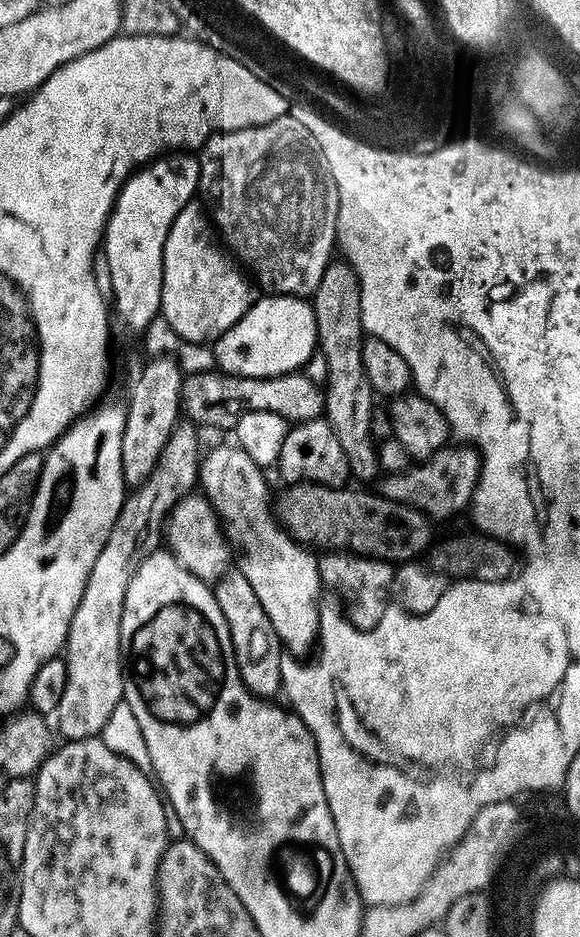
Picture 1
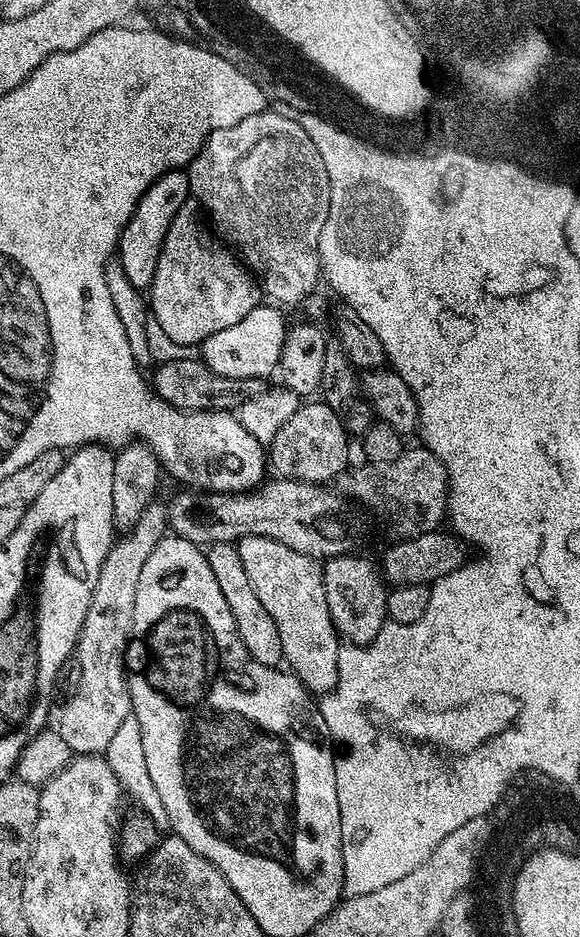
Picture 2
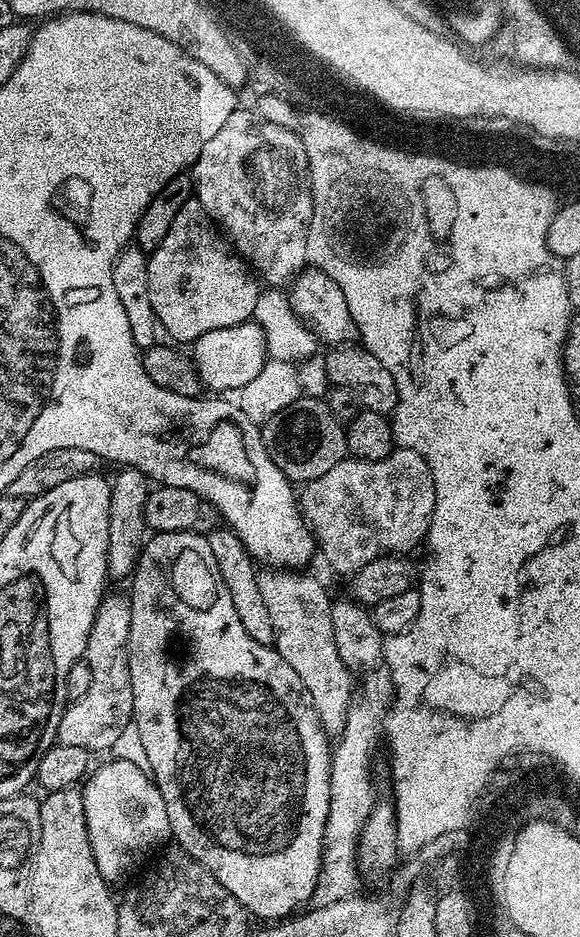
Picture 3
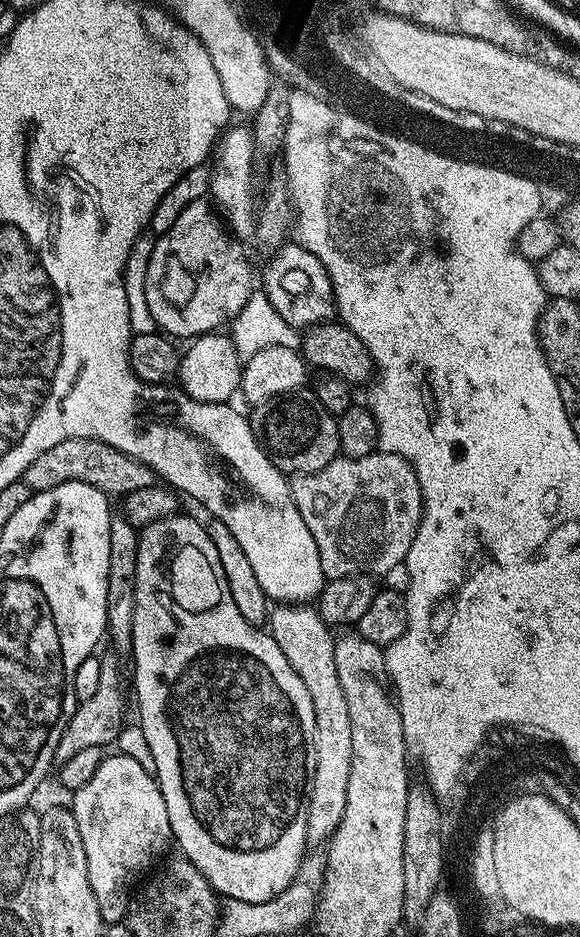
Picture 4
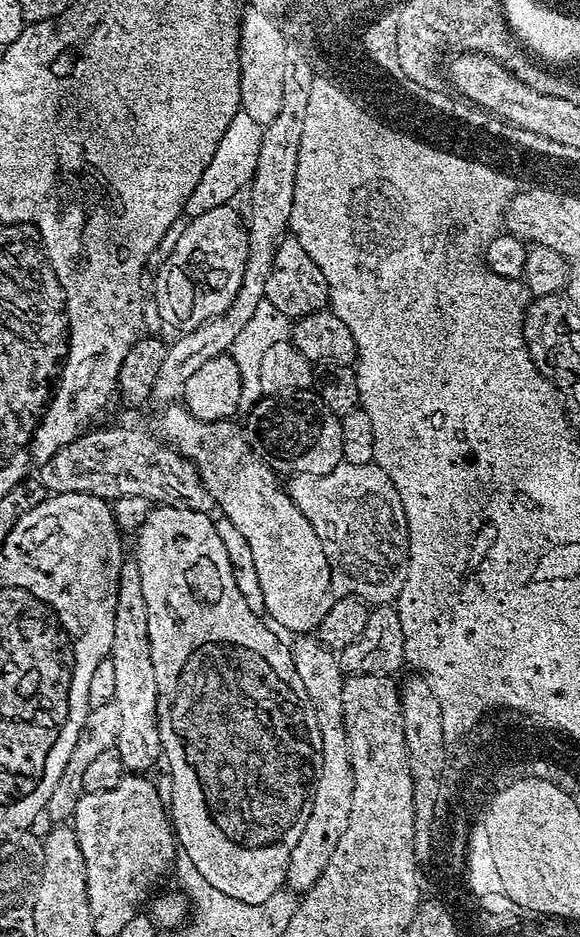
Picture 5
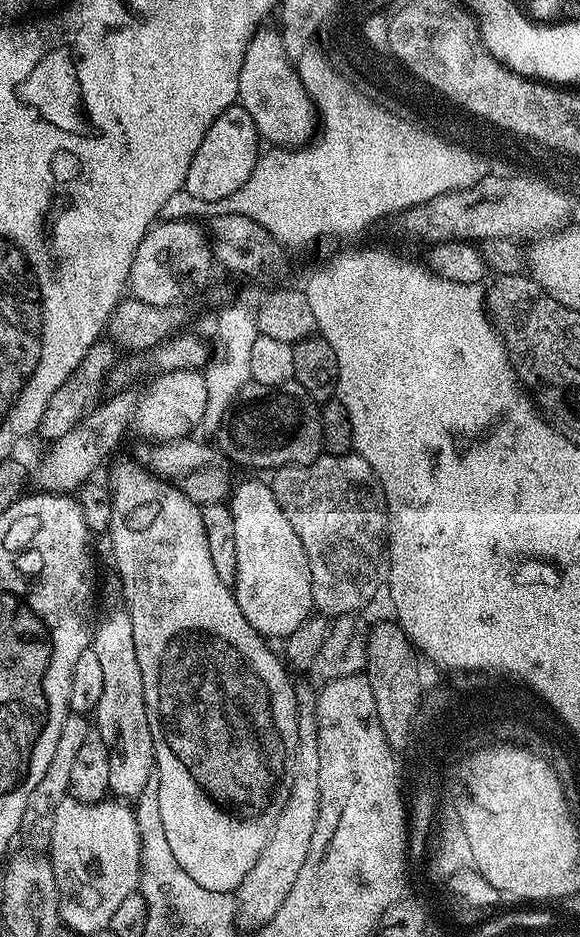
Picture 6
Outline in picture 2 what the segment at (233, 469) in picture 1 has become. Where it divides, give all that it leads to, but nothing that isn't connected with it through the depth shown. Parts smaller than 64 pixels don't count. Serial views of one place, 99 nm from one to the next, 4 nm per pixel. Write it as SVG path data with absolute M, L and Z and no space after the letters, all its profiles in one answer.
M265 536L242 538L236 549L242 558L242 567L250 577L250 586L254 586L254 594L258 594L258 602L262 602L262 607L278 626L283 663L303 682L309 693L331 692L338 682L342 641L330 618L330 606L326 606L321 561L298 554L298 550L290 550L290 546L282 546L282 542L274 542Z

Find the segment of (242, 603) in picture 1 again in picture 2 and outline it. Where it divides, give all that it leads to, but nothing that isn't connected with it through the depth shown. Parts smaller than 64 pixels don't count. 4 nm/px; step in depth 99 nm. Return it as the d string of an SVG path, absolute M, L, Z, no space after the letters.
M235 543L214 544L207 549L210 571L222 590L222 598L226 598L226 606L230 606L230 614L234 614L234 626L238 630L238 638L242 638L242 646L246 646L248 654L263 664L279 665L283 661L282 638L278 634L278 626L274 618L258 602L258 594L254 594L254 586L250 586L250 577L242 567L242 558L238 554Z

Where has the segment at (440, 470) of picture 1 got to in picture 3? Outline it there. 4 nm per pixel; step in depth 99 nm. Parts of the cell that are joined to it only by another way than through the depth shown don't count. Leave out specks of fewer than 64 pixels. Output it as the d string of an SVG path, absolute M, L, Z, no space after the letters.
M397 447L389 456L381 460L357 460L355 458L346 458L342 462L338 462L338 466L334 466L331 470L326 470L326 474L322 474L322 478L314 478L307 481L303 485L304 493L301 491L298 496L298 503L304 518L304 523L312 530L312 535L316 537L319 555L324 555L324 560L336 572L344 572L343 574L351 574L359 570L362 566L366 566L366 562L374 562L380 556L389 554L408 554L411 548L421 547L422 541L427 537L428 527L430 526L430 518L434 514L434 506L436 505L436 487L434 486L434 478L430 466L422 458L422 454L418 454L409 448Z

